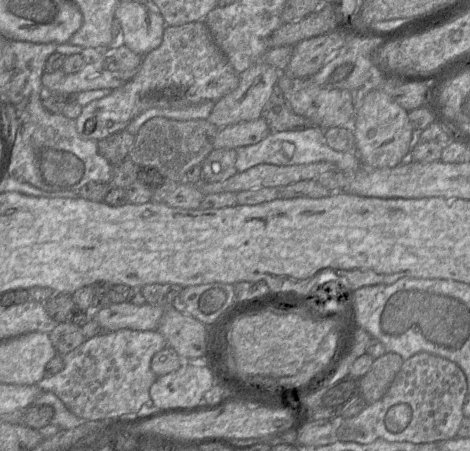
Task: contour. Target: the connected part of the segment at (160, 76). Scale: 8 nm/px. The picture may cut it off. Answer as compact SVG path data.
M204 21L190 22L179 26L166 26L166 28L164 29L163 39L161 44L156 49L152 50L151 52L143 56L141 65L137 73L128 82L126 82L124 85L116 89L113 89L108 96L98 100L91 101L89 104L83 107L80 116L77 119L75 119L76 130L82 139L93 140L98 142L116 132L125 130L128 124L136 116L138 116L139 114L141 114L142 112L148 109L163 108L163 109L175 110L175 109L183 109L189 106L193 106L206 100L218 101L225 95L235 90L238 87L238 85L239 85L239 74L233 69L233 67L228 62L226 56L223 54L223 52L219 49L219 47L214 42L210 34L210 31L206 26L206 24L204 23Z

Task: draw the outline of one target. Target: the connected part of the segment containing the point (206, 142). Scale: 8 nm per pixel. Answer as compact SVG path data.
M154 117L145 122L135 136L128 159L138 167L152 167L163 174L168 182L185 182L186 172L202 164L214 149L213 141L219 128L205 120L176 121Z

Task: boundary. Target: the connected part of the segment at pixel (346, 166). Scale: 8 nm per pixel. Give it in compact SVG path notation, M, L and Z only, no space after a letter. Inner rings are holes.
M310 127L304 130L271 132L256 144L236 148L236 152L236 169L238 172L244 172L259 164L289 166L319 161L331 162L342 172L354 172L361 167L358 152L356 150L356 143L354 152L336 151L327 144L324 136L324 129L320 127Z

